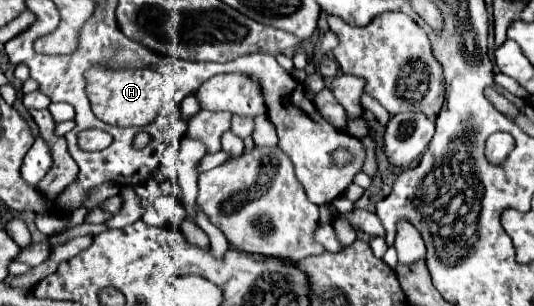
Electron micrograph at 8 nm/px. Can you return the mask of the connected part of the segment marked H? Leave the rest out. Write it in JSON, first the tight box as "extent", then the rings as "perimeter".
{"extent":[85,64,163,126],"perimeter":[[[95,64],[89,70],[85,70],[85,82],[87,82],[87,96],[91,102],[91,110],[97,118],[101,118],[107,124],[113,126],[145,126],[161,108],[163,98],[163,78],[159,72],[151,68],[119,68],[111,70],[105,64]]]}

